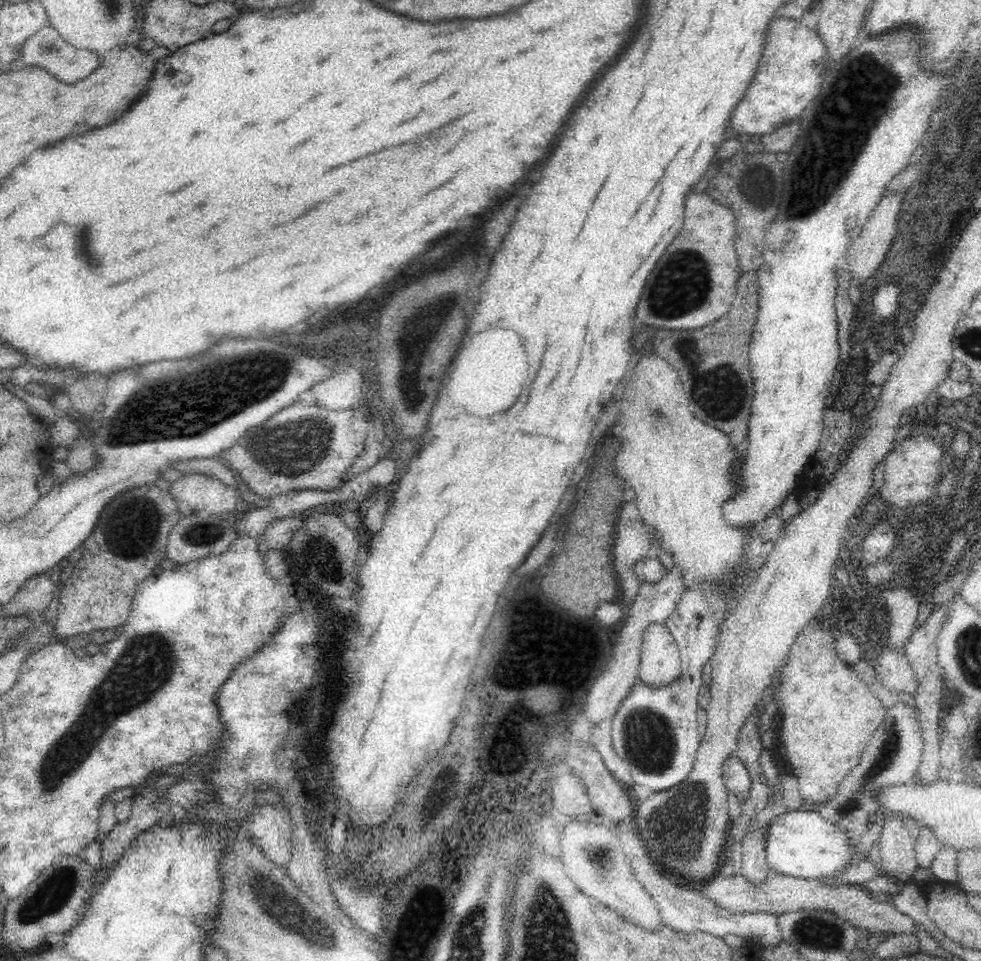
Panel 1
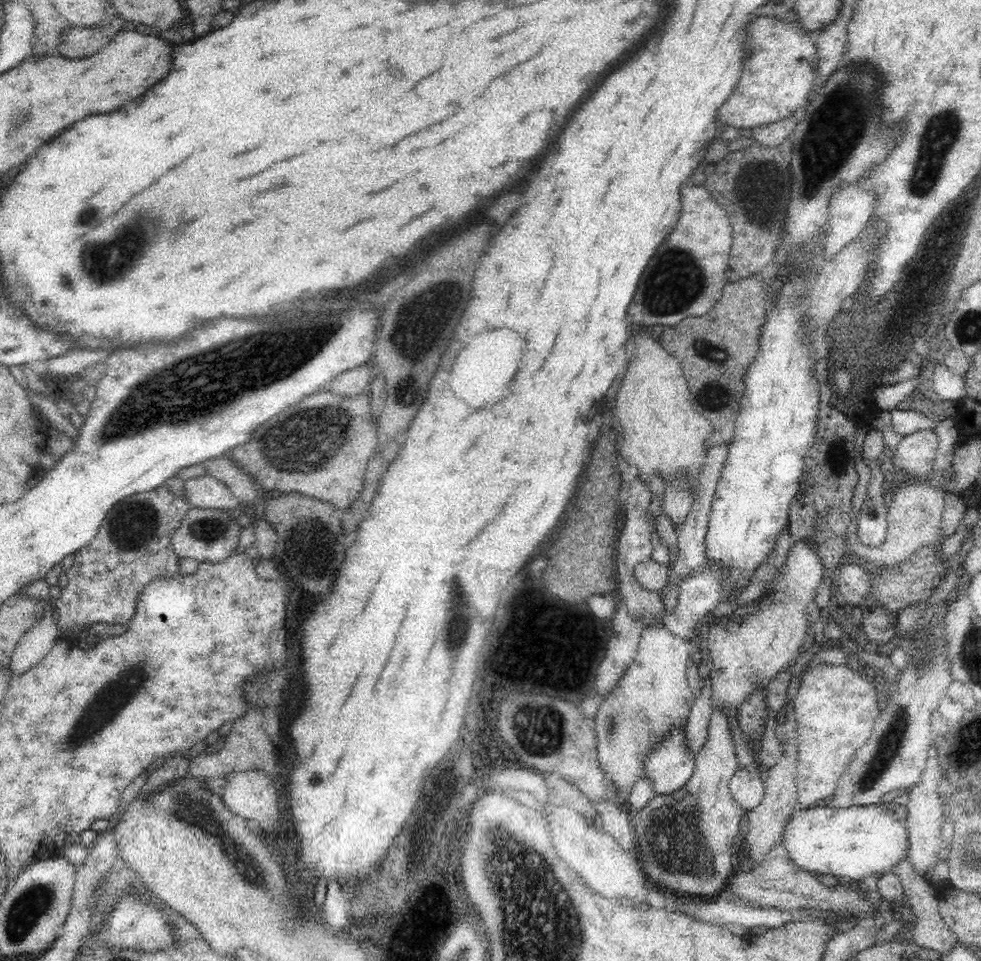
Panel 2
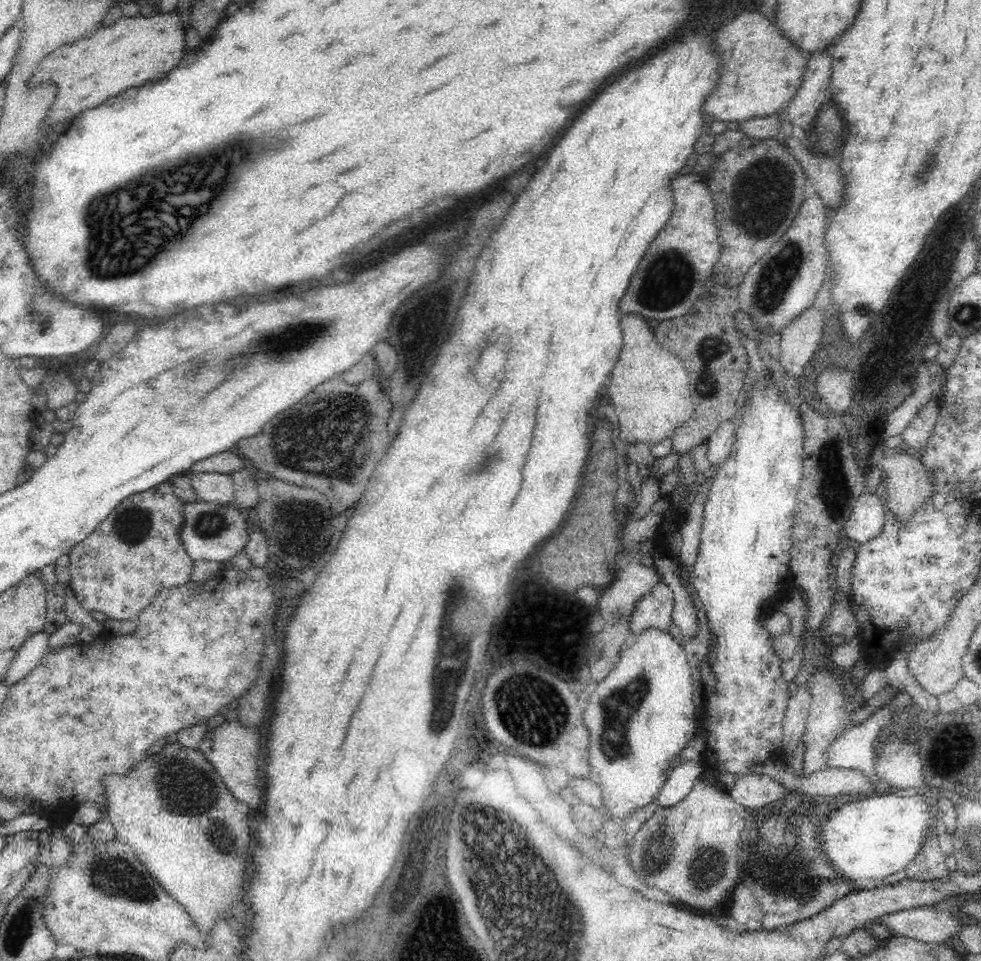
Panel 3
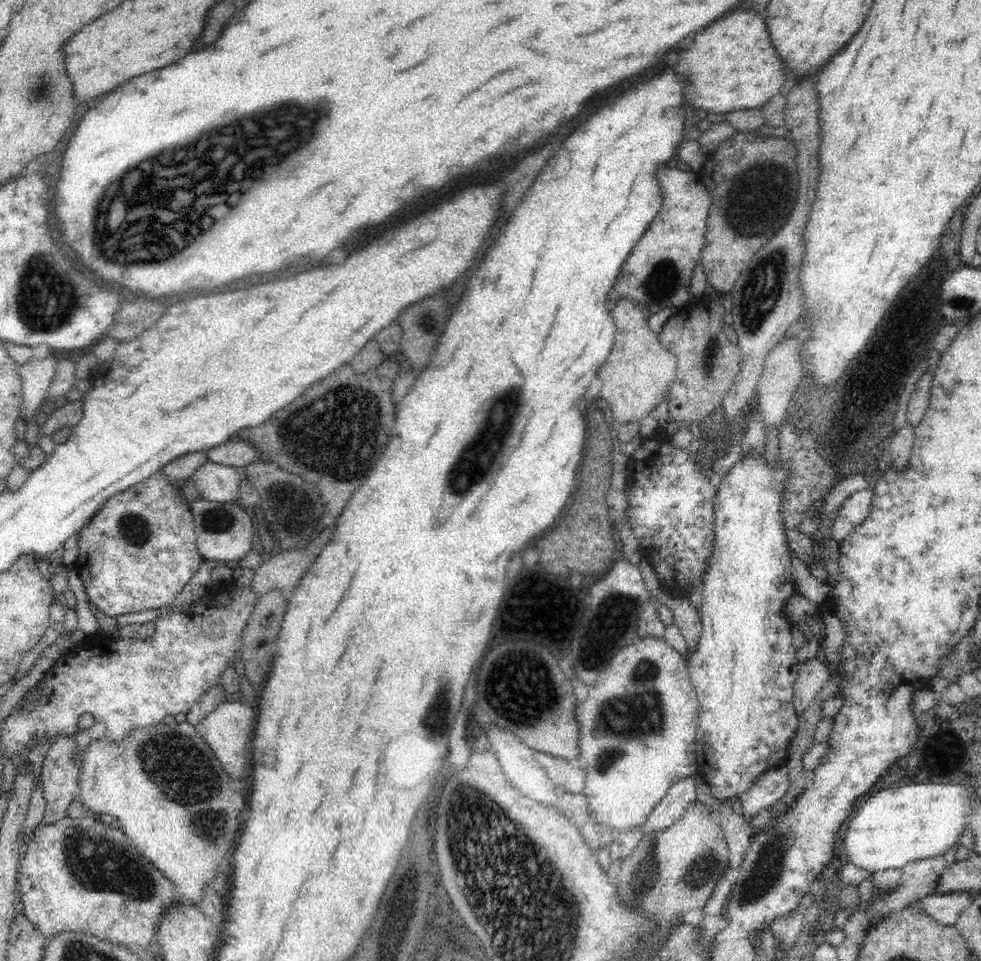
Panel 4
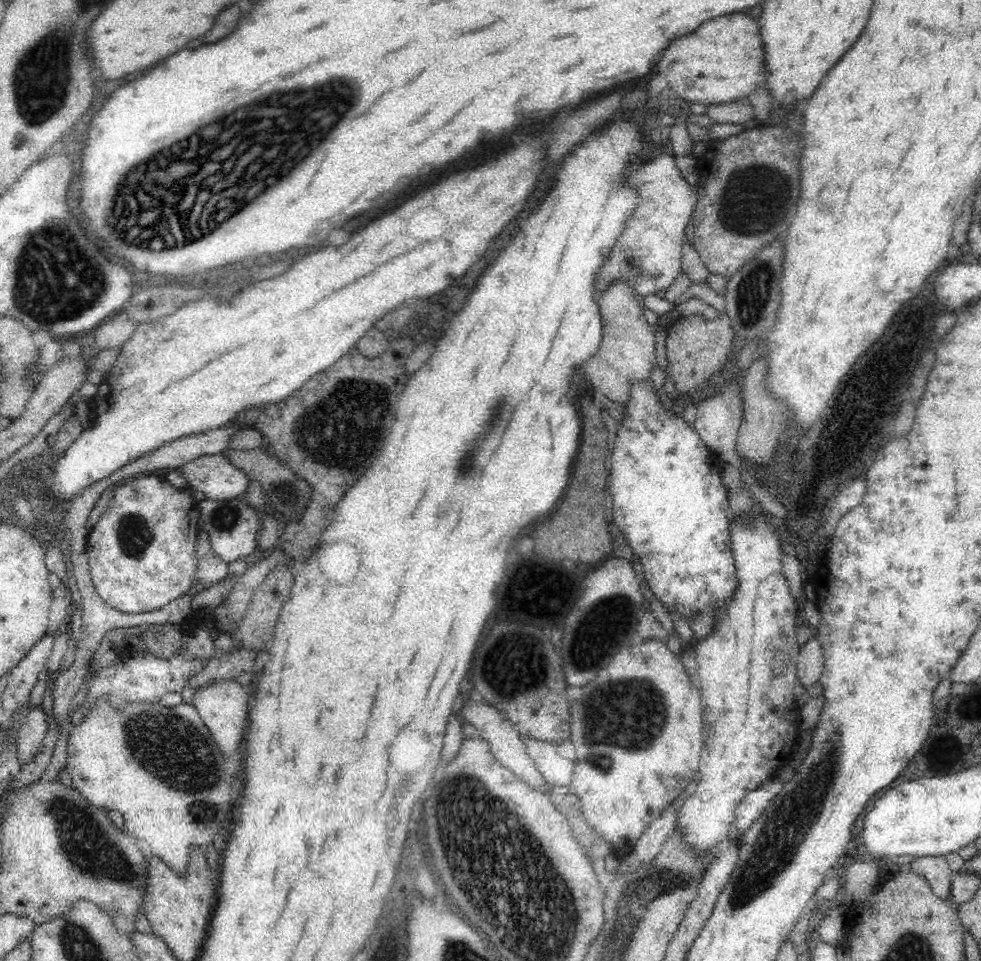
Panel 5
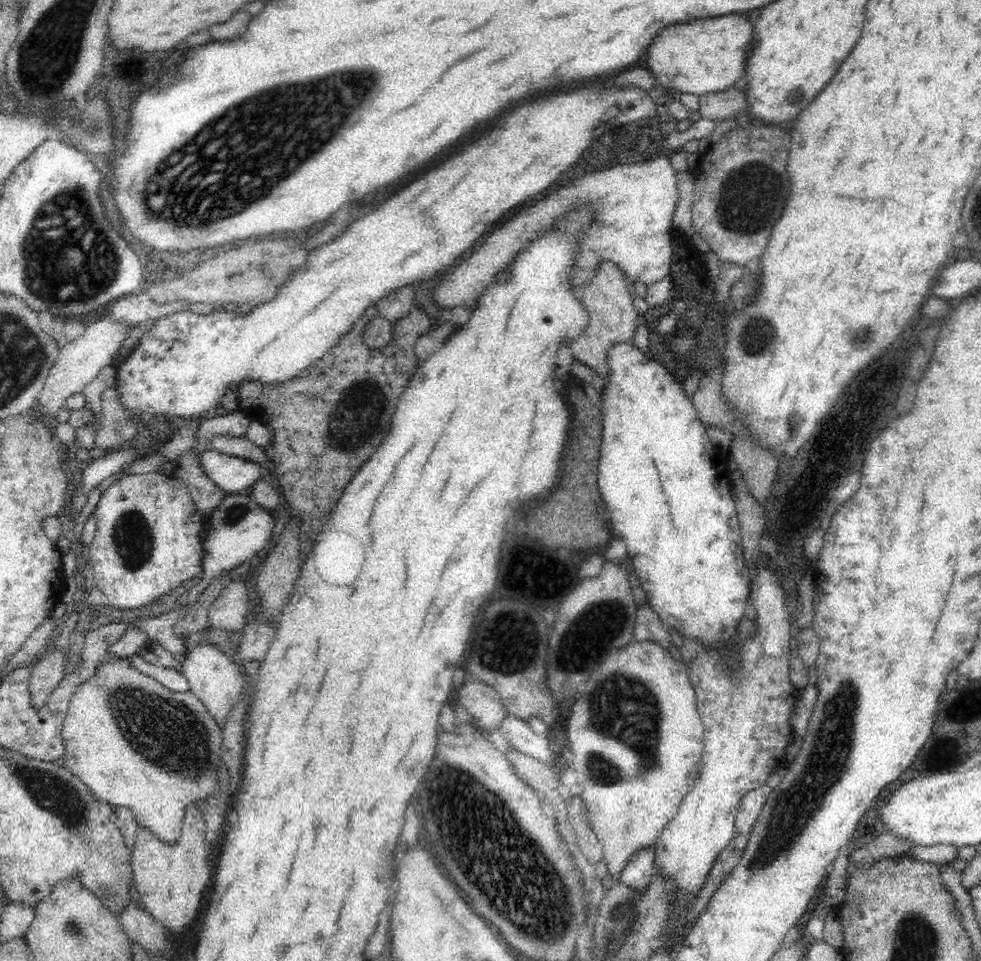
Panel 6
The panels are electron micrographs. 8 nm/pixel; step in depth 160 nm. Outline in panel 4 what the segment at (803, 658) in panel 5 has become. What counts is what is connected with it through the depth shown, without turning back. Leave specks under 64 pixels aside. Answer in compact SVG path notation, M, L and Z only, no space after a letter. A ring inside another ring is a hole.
M816 658L799 664L792 694L796 717L801 717L801 714L811 705L811 702L831 677L832 673L827 664Z

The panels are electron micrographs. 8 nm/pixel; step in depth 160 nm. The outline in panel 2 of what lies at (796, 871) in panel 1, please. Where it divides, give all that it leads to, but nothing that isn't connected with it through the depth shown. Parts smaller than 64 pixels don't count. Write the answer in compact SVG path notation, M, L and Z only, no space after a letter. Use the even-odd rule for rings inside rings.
M823 805L818 808L800 808L788 818L781 837L781 847L788 853L788 859L803 871L816 876L832 874L837 878L846 876L850 880L863 879L867 881L873 874L882 875L906 856L909 851L908 836L905 824L895 818L895 810L889 805L854 806L854 808L830 809Z

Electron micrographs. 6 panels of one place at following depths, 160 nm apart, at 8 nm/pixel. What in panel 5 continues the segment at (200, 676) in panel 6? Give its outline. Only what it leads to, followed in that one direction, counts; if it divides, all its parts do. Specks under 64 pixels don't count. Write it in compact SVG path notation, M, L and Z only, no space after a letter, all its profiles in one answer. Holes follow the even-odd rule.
M218 681L213 685L206 685L194 693L193 706L198 711L202 723L212 734L220 752L234 762L236 750L240 746L240 738L244 734L244 728L248 725L248 716L252 699L246 694L246 689L236 681Z

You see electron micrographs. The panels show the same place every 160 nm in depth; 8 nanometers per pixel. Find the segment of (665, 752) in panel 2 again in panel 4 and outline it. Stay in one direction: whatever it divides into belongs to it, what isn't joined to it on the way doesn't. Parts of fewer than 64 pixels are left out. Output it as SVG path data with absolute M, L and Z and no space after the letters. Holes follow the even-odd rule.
M691 775L674 782L669 787L667 794L654 806L643 824L644 835L652 834L654 830L664 830L670 824L674 824L684 814L686 808L697 800L696 778L697 775Z

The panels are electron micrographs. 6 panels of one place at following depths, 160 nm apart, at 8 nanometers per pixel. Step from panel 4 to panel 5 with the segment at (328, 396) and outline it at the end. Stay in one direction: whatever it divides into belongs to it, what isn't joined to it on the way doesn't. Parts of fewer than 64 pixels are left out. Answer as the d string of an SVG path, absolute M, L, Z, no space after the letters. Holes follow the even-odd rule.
M410 337L394 338L390 341L389 348L385 350L381 357L368 360L361 356L360 351L354 347L349 350L346 356L342 356L334 365L329 366L328 370L314 375L308 382L304 383L292 396L285 401L262 407L261 409L246 409L238 413L235 422L242 429L254 430L262 438L268 440L268 451L284 466L309 482L311 486L311 501L303 514L299 523L287 523L282 536L277 540L278 546L285 550L296 565L303 566L312 556L317 548L322 533L330 526L335 516L338 503L342 500L345 492L368 470L384 448L386 437L391 434L391 426L397 416L397 408L401 394L407 385L407 376L404 373L406 360L415 348ZM336 392L336 414L322 414L318 416L316 412L326 410L326 400Z

